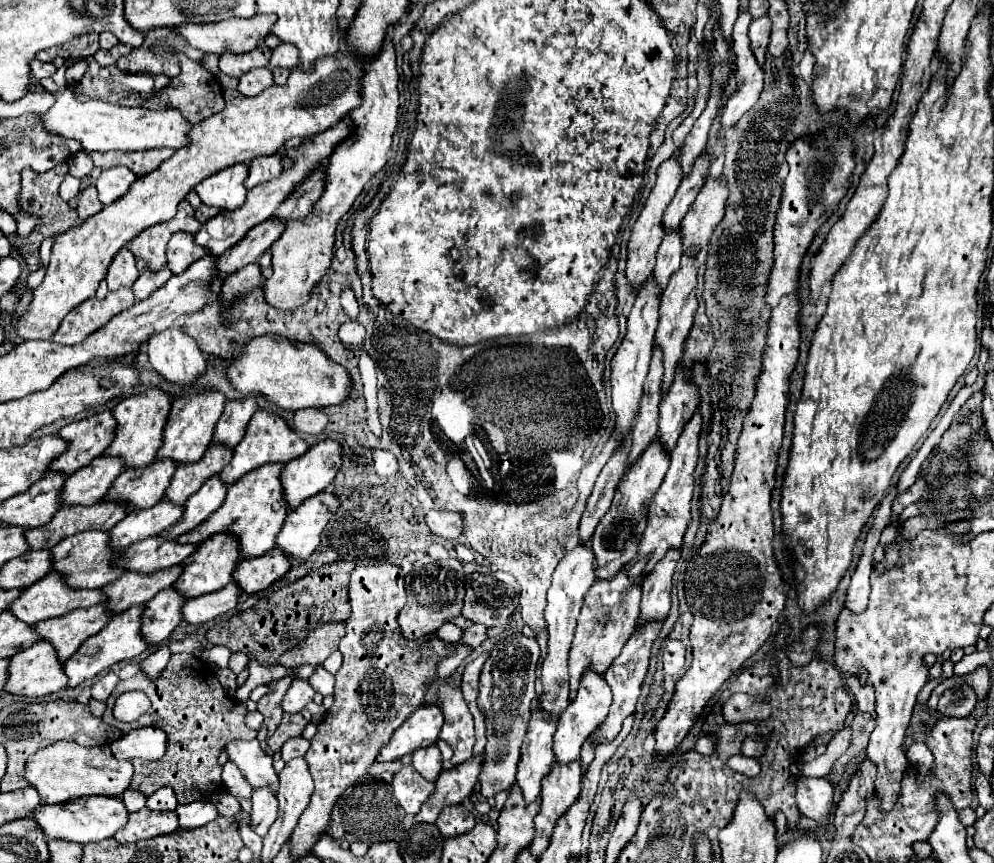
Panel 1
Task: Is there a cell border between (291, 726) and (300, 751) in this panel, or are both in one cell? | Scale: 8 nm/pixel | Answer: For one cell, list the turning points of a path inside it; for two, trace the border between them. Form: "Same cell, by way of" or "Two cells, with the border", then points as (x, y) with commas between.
Two cells, with the border (280, 751), (286, 741), (289, 741), (291, 738), (294, 737), (302, 736)

